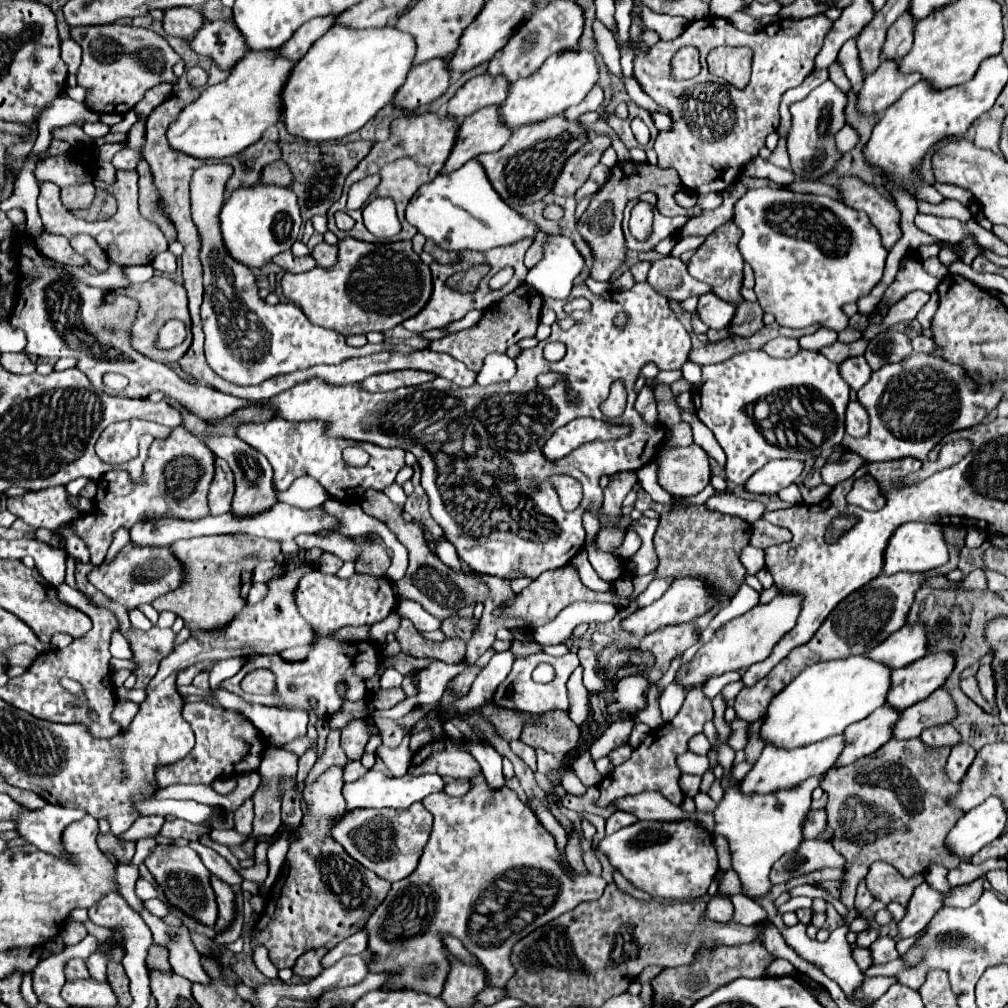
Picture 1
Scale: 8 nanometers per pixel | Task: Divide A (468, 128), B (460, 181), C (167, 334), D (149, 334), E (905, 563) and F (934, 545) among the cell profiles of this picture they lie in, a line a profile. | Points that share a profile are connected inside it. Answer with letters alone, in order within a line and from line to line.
A
B
C
D
E F

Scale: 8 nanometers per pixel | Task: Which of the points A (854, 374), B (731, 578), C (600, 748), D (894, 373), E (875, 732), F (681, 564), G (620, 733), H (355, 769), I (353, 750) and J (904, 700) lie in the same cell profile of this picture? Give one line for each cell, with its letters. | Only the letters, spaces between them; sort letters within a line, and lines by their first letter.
A
B F
C G
D
E
H
I
J

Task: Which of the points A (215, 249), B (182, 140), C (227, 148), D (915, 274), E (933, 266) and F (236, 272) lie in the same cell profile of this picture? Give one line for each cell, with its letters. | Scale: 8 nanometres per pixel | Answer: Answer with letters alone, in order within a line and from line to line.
A F
B C
D
E

